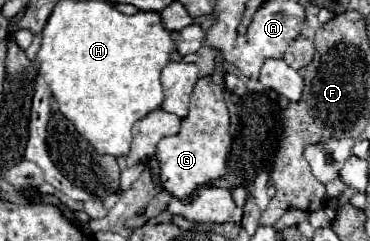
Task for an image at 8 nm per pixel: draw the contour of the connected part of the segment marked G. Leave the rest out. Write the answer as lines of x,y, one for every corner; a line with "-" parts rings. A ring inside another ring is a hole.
201,77
191,93
191,105
187,117
181,121
177,135
163,137
157,145
155,159
159,161
159,179
163,189
167,189
177,199
187,199
195,189
225,175
227,153
231,147
229,135
229,111
225,105
225,91
213,83
213,77

